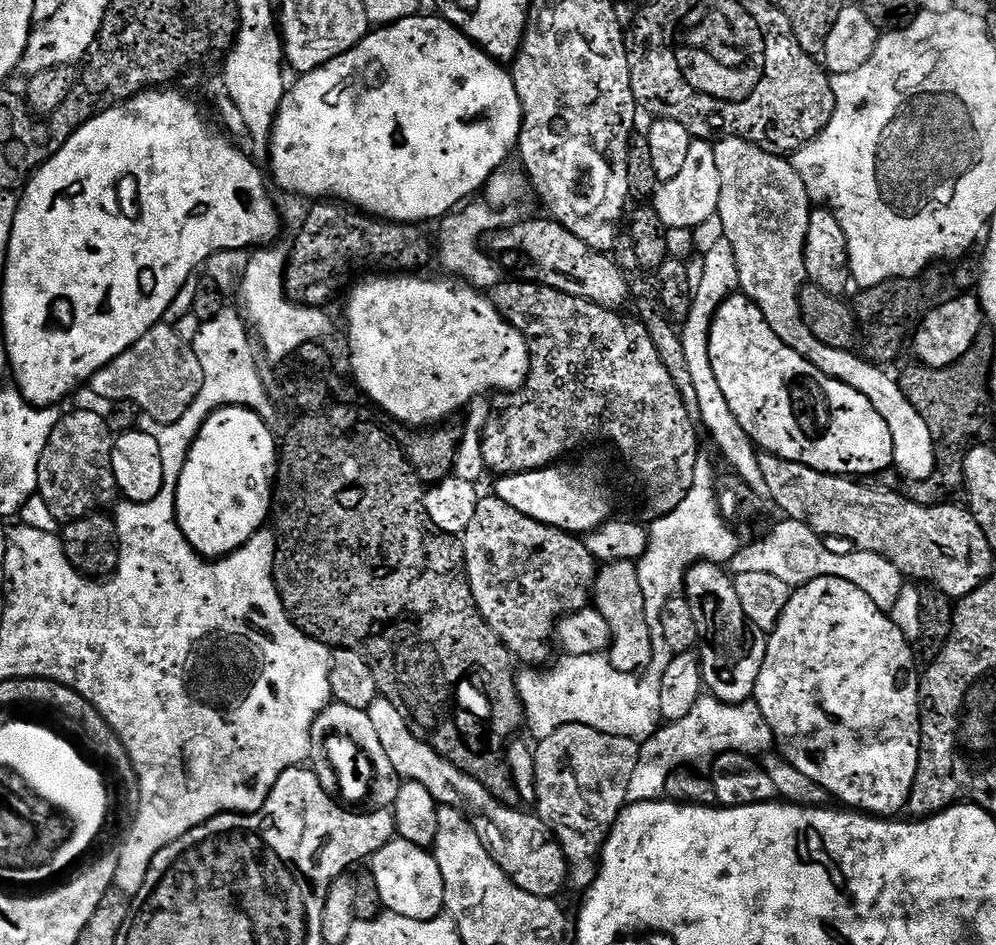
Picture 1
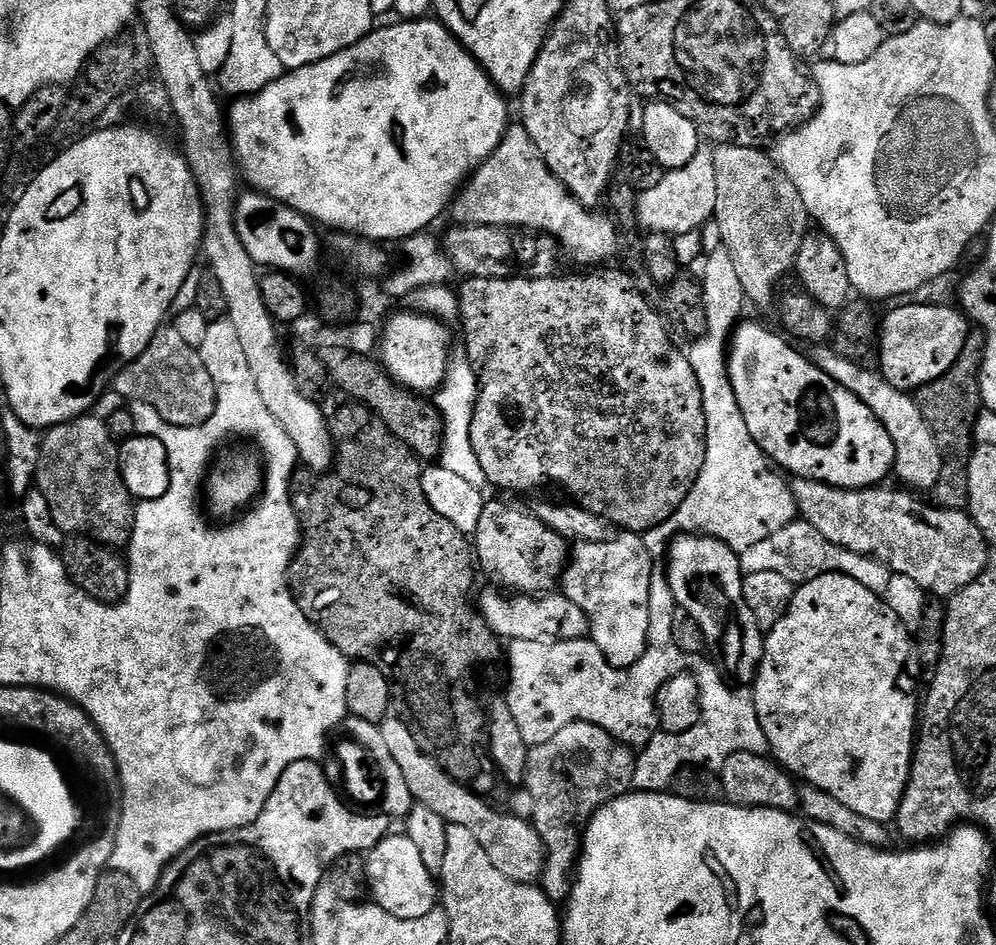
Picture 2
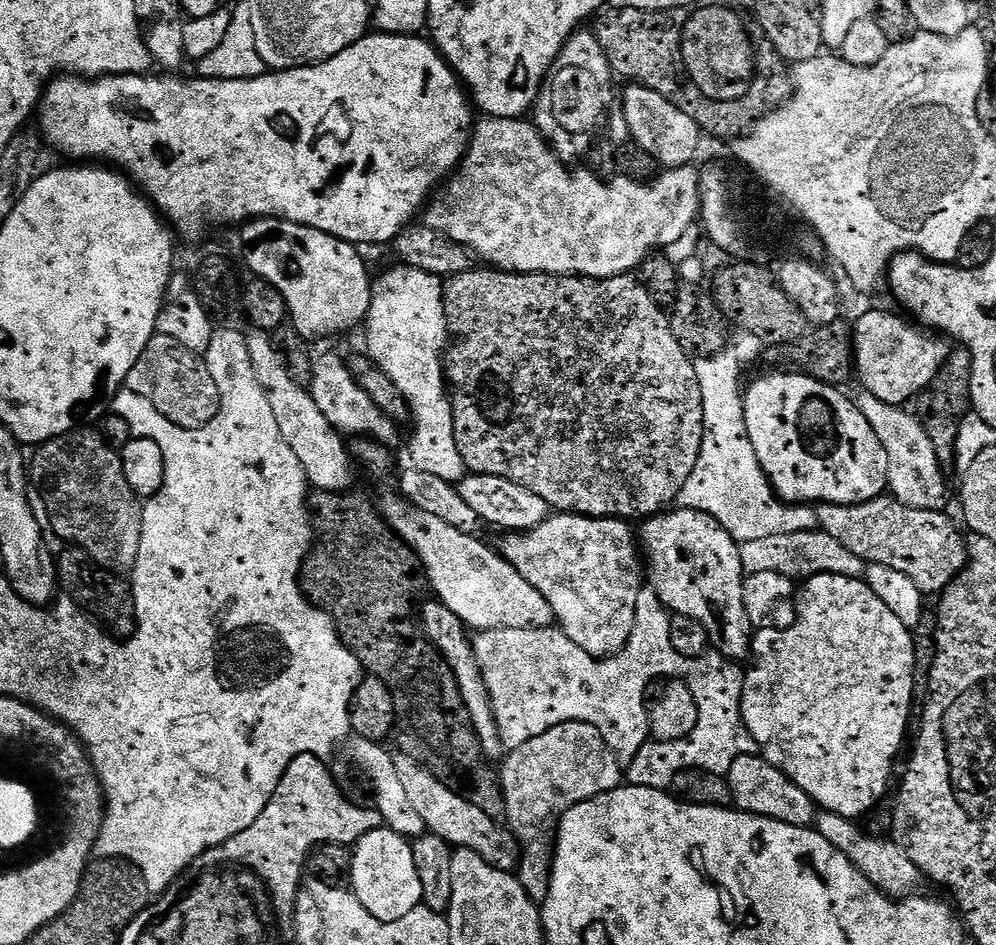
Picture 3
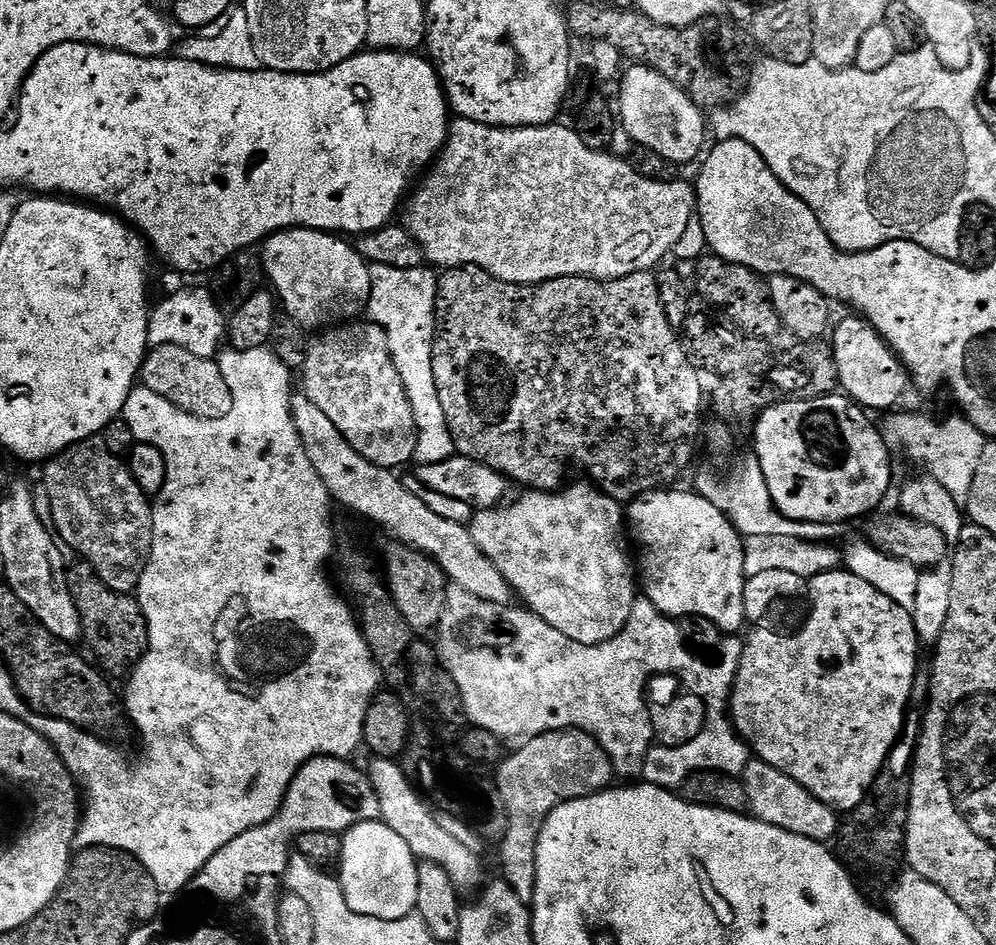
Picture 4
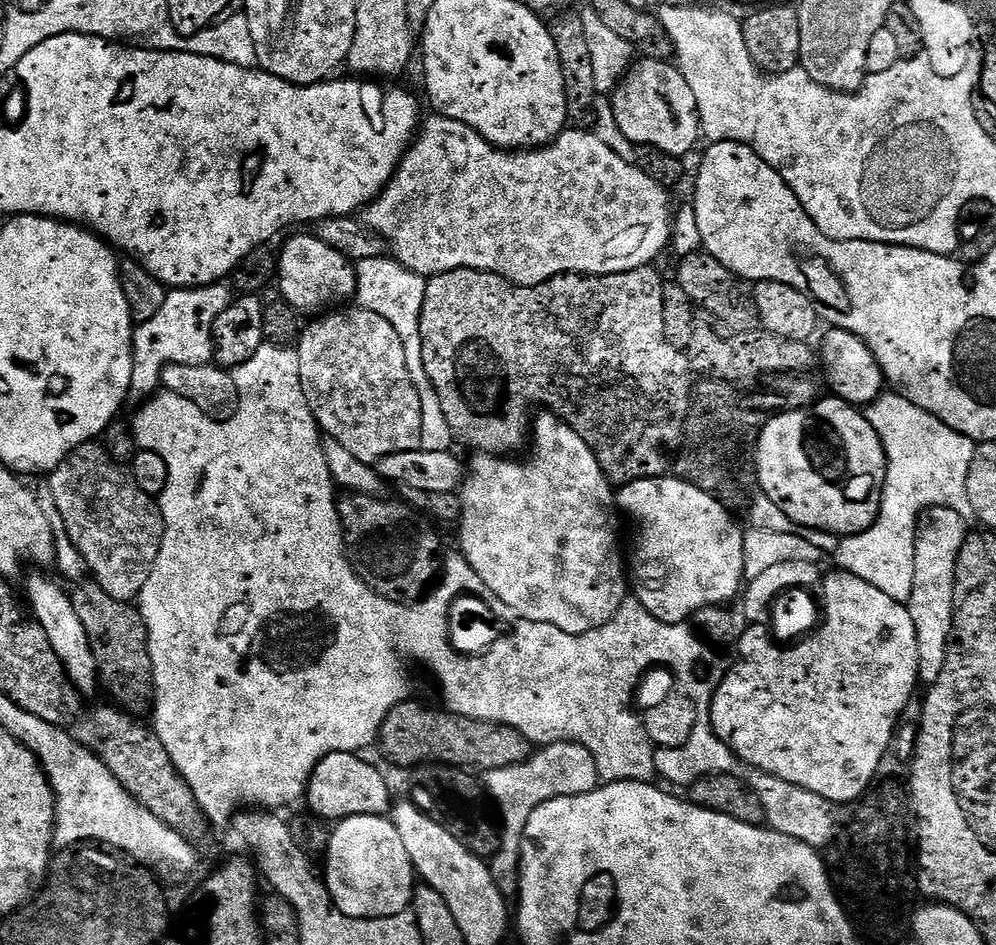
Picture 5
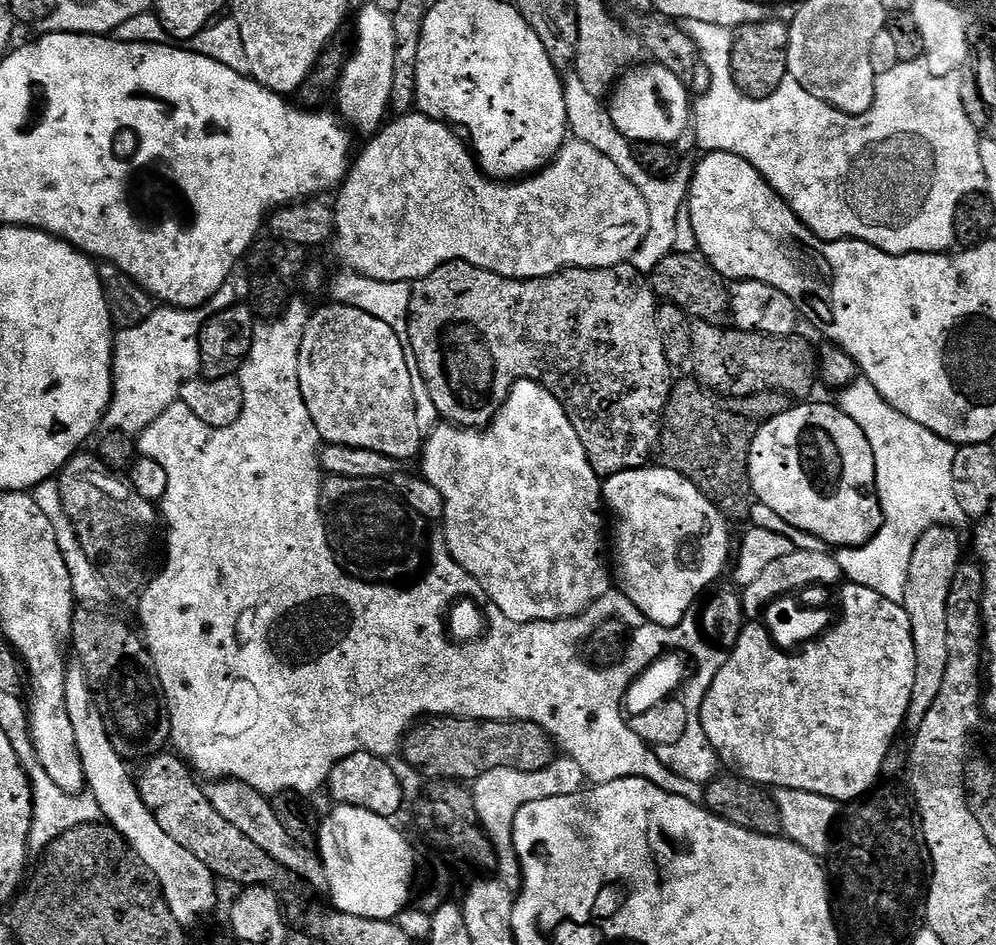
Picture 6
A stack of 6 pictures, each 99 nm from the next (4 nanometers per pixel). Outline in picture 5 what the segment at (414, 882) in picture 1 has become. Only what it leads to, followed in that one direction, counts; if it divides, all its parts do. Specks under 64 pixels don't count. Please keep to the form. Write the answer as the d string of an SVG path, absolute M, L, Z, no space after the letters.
M351 816L339 821L328 838L327 860L326 883L335 911L357 918L383 918L409 911L414 900L414 869L391 819Z

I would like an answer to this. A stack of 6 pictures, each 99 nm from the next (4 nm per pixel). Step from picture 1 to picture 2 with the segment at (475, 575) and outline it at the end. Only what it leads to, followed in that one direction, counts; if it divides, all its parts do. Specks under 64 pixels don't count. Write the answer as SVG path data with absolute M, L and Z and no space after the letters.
M488 502L474 537L474 556L479 571L481 568L497 584L493 584L497 589L536 598L551 593L559 585L570 556L570 544L535 515L518 512L508 504Z

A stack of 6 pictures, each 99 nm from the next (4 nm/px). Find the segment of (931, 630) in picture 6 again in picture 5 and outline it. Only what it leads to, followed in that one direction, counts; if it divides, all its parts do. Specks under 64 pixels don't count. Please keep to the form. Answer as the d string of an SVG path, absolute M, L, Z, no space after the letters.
M930 508L920 517L920 523L916 530L916 545L914 546L914 590L908 599L908 613L910 618L914 618L914 630L918 634L918 670L920 671L919 683L930 686L938 682L938 674L942 674L942 666L946 666L946 654L948 653L948 642L952 638L952 619L954 618L954 578L956 577L956 567L958 566L958 554L966 542L970 528L966 523L965 517L959 516L954 510L949 508Z

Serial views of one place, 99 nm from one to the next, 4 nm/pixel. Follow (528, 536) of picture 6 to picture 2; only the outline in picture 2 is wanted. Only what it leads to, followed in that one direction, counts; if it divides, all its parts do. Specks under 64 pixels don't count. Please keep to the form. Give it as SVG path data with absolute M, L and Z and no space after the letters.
M621 531L617 540L611 540L611 538L605 538L602 540L582 540L579 541L571 549L570 559L564 566L564 574L560 578L559 587L562 589L562 594L567 600L572 602L574 606L578 606L578 610L582 610L582 614L588 619L588 631L590 633L590 639L593 644L598 646L598 650L604 655L604 660L611 668L633 668L638 660L642 657L643 651L647 646L647 630L648 624L650 624L650 612L648 602L652 597L652 589L654 587L654 581L652 581L652 556L648 553L648 548L644 545L645 537L643 535Z

